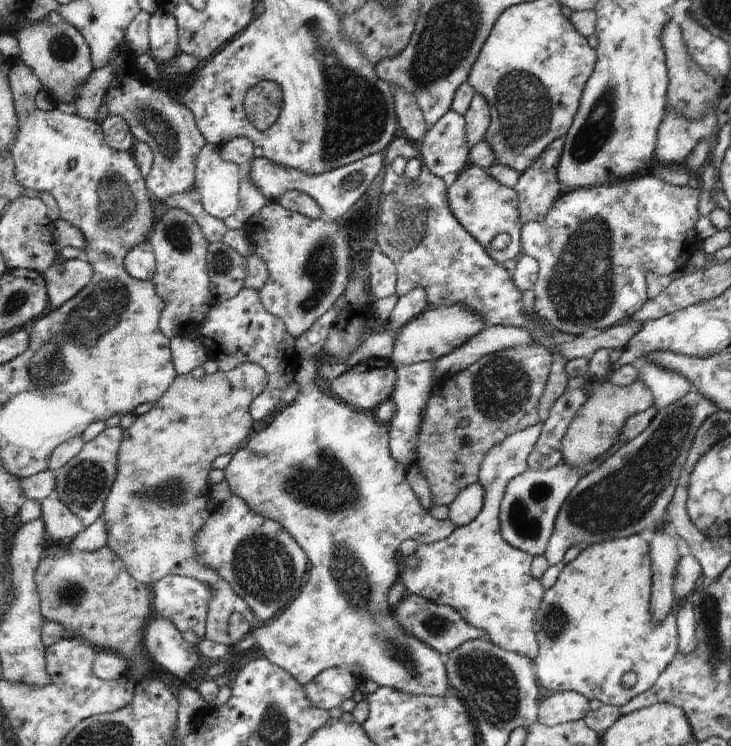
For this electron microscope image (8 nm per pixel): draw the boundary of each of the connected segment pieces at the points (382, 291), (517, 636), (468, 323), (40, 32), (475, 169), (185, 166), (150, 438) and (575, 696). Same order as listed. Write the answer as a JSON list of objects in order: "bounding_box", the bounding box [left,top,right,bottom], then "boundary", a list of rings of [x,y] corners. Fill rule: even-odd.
[{"bounding_box":[364,252,396,299],"boundary":[[[382,252],[364,254],[370,272],[370,291],[373,299],[390,298],[396,295],[396,266]]]},{"bounding_box":[399,422,545,661],"boundary":[[[538,422],[536,425],[508,436],[502,444],[493,447],[487,456],[484,456],[479,469],[479,482],[484,490],[484,503],[480,514],[468,525],[457,527],[450,536],[443,540],[432,542],[432,544],[419,543],[415,554],[420,559],[419,565],[415,569],[403,566],[399,576],[399,581],[403,582],[407,594],[422,596],[438,605],[450,606],[463,617],[467,624],[484,632],[485,637],[492,644],[526,656],[531,661],[538,656],[534,624],[536,610],[540,607],[545,590],[540,580],[530,575],[533,557],[514,548],[502,538],[499,514],[508,484],[528,469],[528,456],[538,442],[543,426],[544,422]]]},{"bounding_box":[388,304,485,366],"boundary":[[[460,304],[452,306],[431,307],[421,313],[420,316],[409,321],[396,337],[393,354],[388,358],[398,366],[410,366],[423,361],[438,361],[450,352],[460,348],[464,342],[468,342],[472,336],[485,330],[484,322],[474,312],[468,312],[468,308]]]},{"bounding_box":[10,21,93,108],"boundary":[[[42,21],[42,24],[34,24],[34,26],[26,26],[15,32],[15,28],[10,30],[16,40],[20,42],[20,58],[19,60],[28,66],[36,78],[40,80],[43,89],[51,97],[57,108],[67,107],[76,100],[76,94],[80,88],[80,84],[84,86],[88,76],[93,72],[90,48],[86,40],[80,35],[80,32],[73,28],[68,22],[60,21],[58,24],[51,24]]]},{"bounding_box":[447,165,521,264],"boundary":[[[468,165],[457,175],[454,184],[447,189],[448,207],[456,221],[460,222],[468,234],[484,248],[484,251],[497,264],[507,260],[516,260],[521,255],[521,224],[519,216],[518,196],[513,188],[502,186],[492,177],[491,171],[480,166]],[[499,234],[510,235],[512,241],[504,250],[496,251],[491,248],[492,240]]]},{"bounding_box":[104,47,205,201],"boundary":[[[124,47],[116,48],[109,64],[122,64],[122,73],[108,86],[104,96],[104,106],[111,116],[122,116],[136,143],[149,145],[153,155],[153,164],[145,184],[150,194],[159,201],[166,201],[176,194],[188,192],[194,187],[196,160],[200,150],[205,146],[204,136],[196,127],[194,116],[184,104],[170,98],[164,90],[156,88],[146,76],[139,74],[135,68],[135,56]]]},{"bounding_box":[101,362,268,646],"boundary":[[[244,362],[226,372],[206,375],[197,380],[192,375],[177,375],[164,396],[145,415],[123,430],[123,440],[118,450],[117,476],[104,504],[101,518],[108,528],[108,544],[124,564],[126,571],[137,582],[152,587],[154,582],[170,575],[181,575],[200,580],[212,588],[212,600],[208,604],[205,639],[228,646],[236,642],[228,636],[230,616],[234,612],[237,595],[216,570],[208,568],[196,554],[194,540],[204,522],[210,517],[207,510],[211,498],[209,473],[212,462],[223,454],[234,455],[253,433],[254,421],[249,414],[252,400],[267,388],[268,374],[264,368],[252,362]]]},{"bounding_box":[539,691,590,727],"boundary":[[[565,691],[542,699],[539,704],[539,721],[552,727],[584,719],[590,712],[589,701],[578,692]]]}]

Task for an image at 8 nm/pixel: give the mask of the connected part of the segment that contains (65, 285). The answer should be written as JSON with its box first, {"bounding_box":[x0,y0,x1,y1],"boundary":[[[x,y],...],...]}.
{"bounding_box":[43,258,93,309],"boundary":[[[61,258],[52,264],[52,268],[43,273],[50,298],[49,309],[60,309],[62,304],[69,302],[90,284],[93,275],[93,266],[83,258]]]}

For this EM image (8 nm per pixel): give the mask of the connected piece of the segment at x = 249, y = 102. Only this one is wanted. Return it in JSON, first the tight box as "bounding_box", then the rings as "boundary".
{"bounding_box":[244,81,284,130],"boundary":[[[262,81],[249,88],[244,107],[247,118],[256,130],[268,130],[280,116],[284,100],[280,84],[273,81]]]}

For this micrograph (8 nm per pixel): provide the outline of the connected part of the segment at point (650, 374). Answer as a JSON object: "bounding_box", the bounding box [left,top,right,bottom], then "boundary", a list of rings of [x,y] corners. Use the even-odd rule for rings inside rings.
{"bounding_box":[638,362,697,408],"boundary":[[[643,362],[638,369],[638,380],[652,390],[655,408],[667,408],[688,395],[688,392],[697,392],[697,389],[684,376],[678,376],[676,372],[658,368],[658,364]]]}

